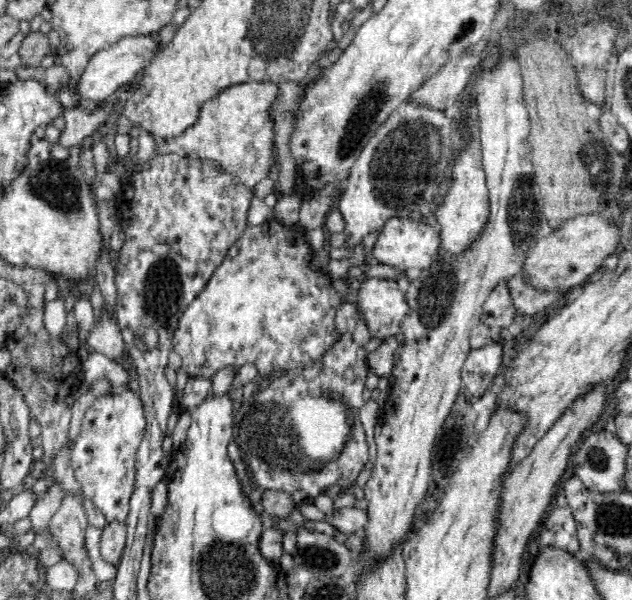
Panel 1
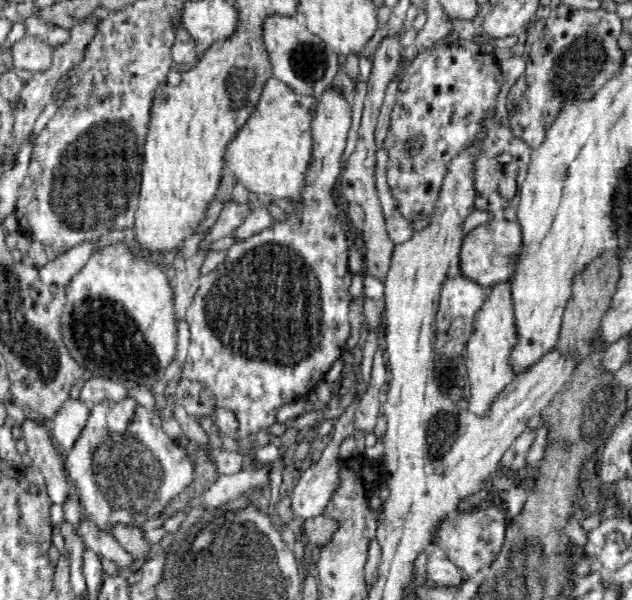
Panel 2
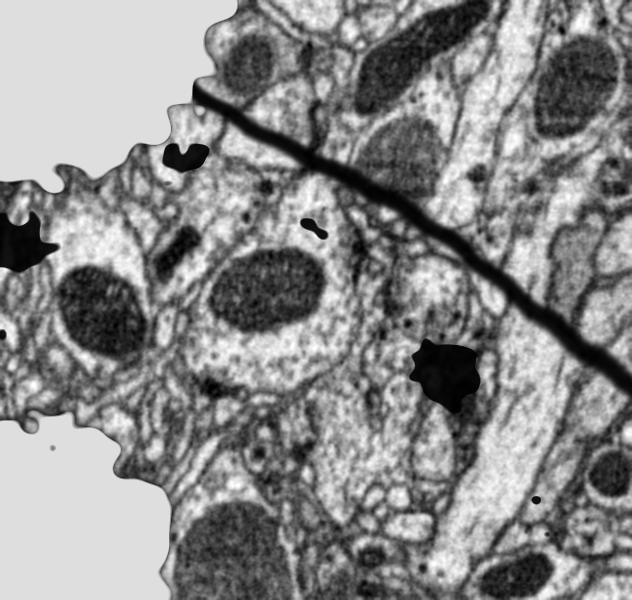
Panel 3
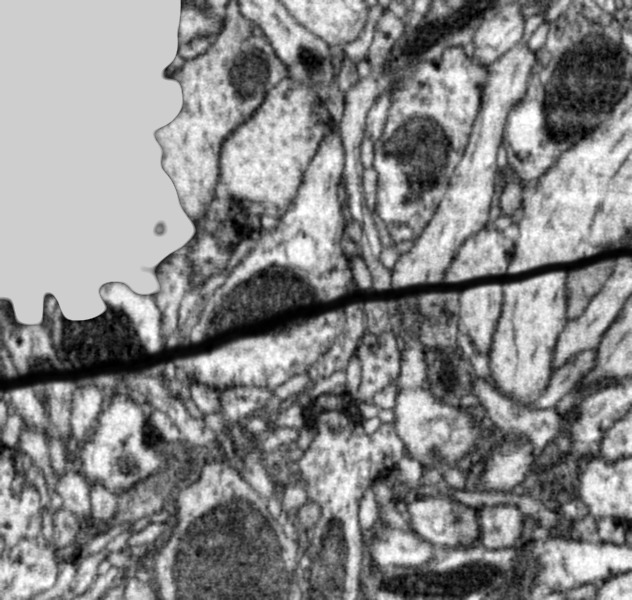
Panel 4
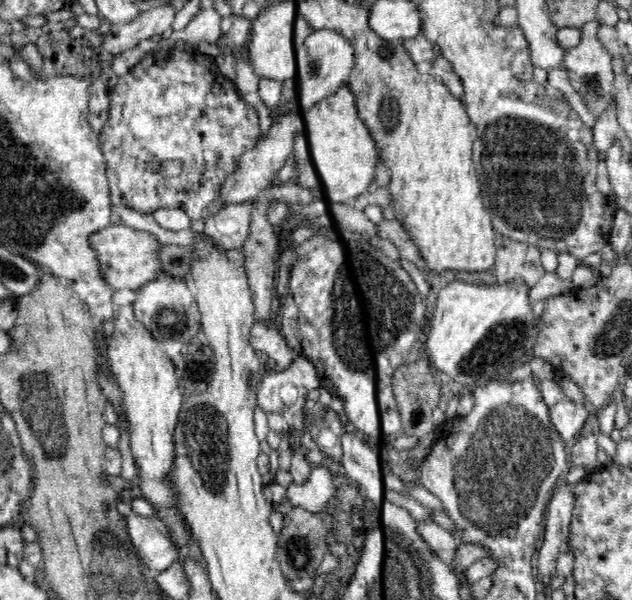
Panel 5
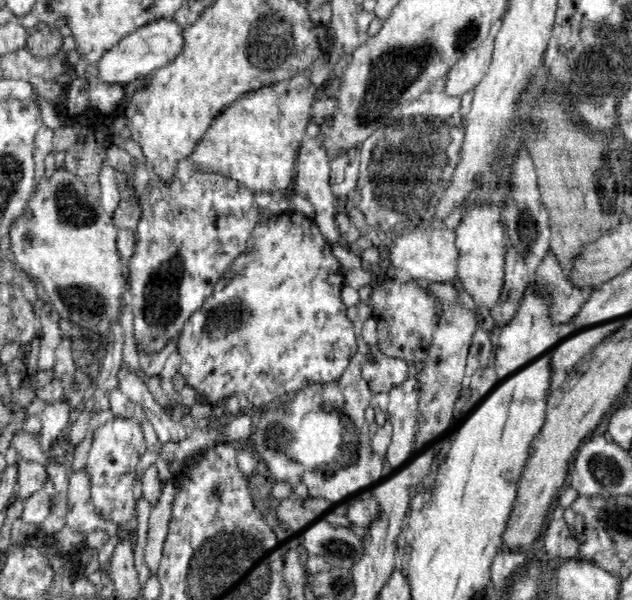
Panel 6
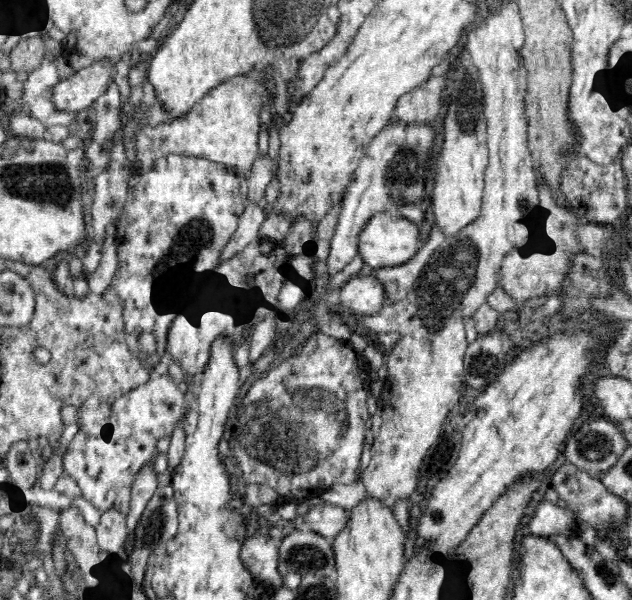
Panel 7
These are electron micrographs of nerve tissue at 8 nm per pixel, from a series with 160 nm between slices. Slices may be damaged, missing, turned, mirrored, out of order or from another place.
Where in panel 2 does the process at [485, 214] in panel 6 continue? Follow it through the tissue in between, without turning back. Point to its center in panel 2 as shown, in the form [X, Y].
[495, 332]

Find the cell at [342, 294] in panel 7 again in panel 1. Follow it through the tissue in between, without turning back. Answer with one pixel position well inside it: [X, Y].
[383, 308]

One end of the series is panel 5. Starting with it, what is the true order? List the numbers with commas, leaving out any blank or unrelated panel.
5, 2, 4, 3, 6, 1, 7

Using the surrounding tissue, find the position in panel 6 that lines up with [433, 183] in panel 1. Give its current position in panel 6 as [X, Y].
[436, 188]

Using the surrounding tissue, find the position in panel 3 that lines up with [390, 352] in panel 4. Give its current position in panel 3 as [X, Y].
[403, 354]

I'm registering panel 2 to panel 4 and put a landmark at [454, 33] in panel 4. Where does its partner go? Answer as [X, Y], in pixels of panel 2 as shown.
[453, 26]

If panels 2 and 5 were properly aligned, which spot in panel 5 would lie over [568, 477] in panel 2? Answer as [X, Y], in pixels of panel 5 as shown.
[69, 476]

